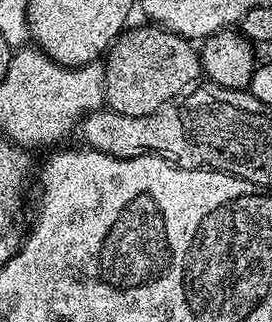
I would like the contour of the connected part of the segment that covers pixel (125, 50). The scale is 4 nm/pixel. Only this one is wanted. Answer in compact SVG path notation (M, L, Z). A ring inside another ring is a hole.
M157 24L145 25L123 30L104 58L105 105L124 116L148 116L200 78L199 51L187 39Z

